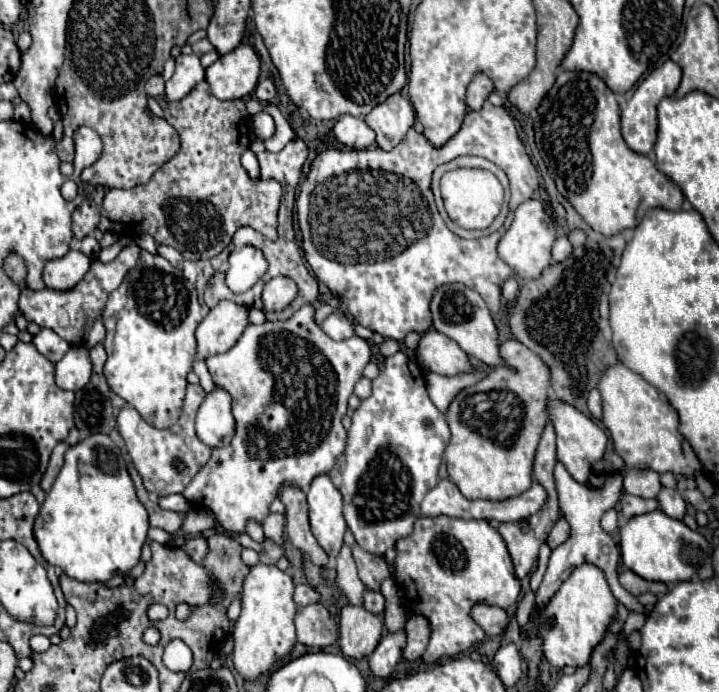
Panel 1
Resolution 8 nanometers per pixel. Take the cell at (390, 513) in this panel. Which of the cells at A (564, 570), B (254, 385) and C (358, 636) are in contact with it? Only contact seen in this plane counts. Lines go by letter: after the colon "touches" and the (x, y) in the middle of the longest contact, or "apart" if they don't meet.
A: apart
B: touches (345, 444)
C: apart

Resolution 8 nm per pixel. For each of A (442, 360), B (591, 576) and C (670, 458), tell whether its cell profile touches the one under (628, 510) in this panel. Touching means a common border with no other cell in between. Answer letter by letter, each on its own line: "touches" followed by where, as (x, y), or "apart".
A: apart
B: apart
C: apart

